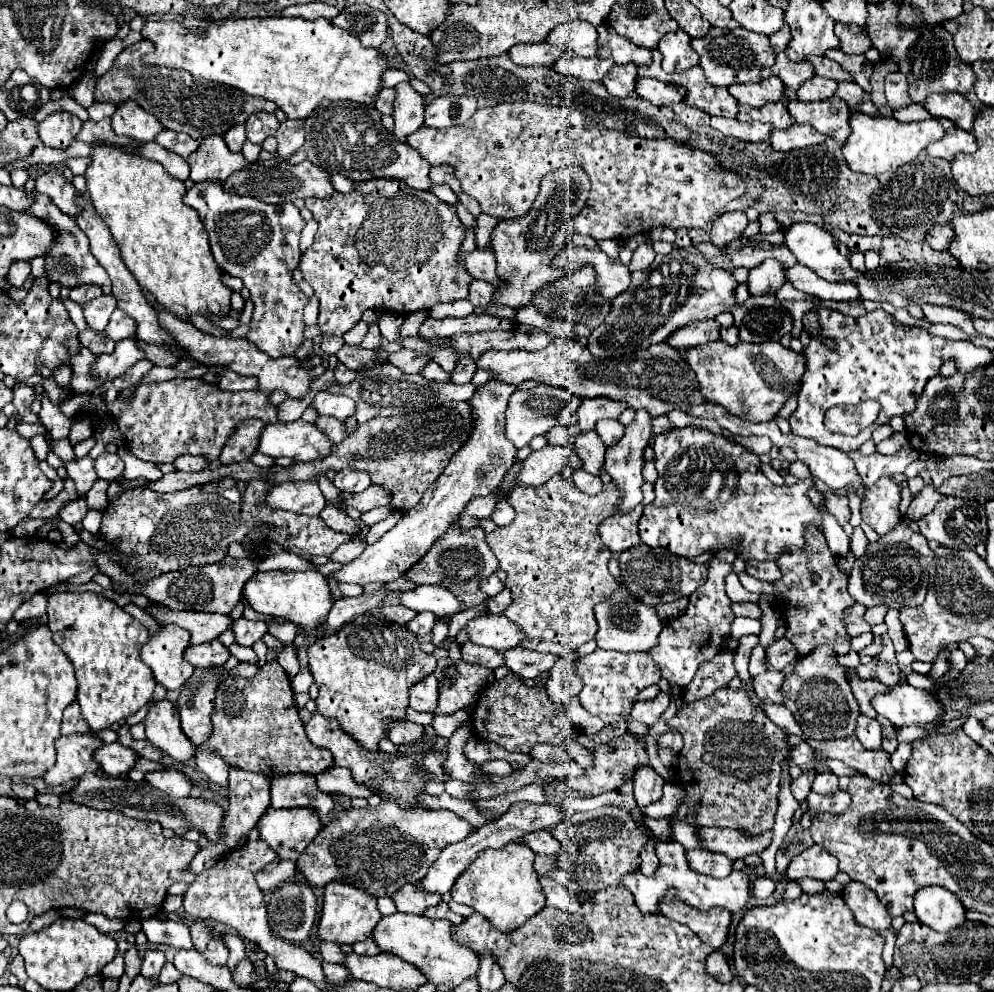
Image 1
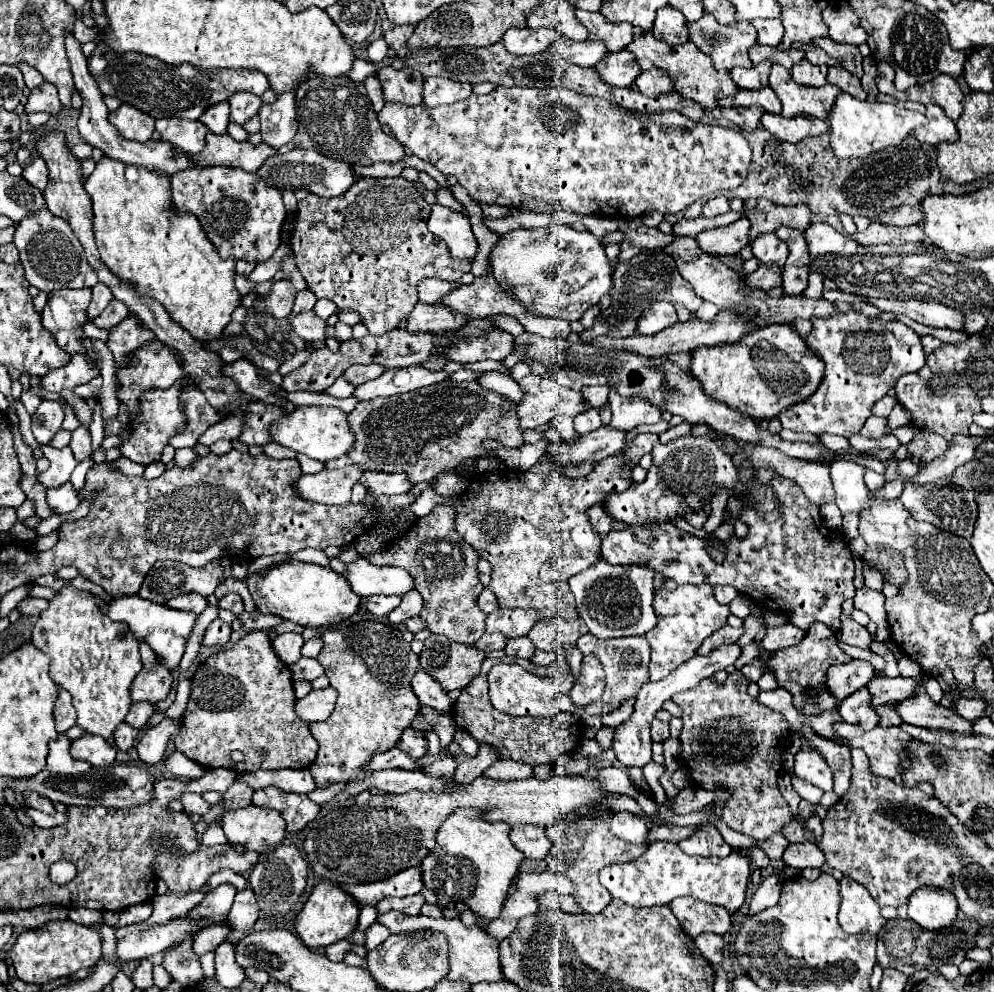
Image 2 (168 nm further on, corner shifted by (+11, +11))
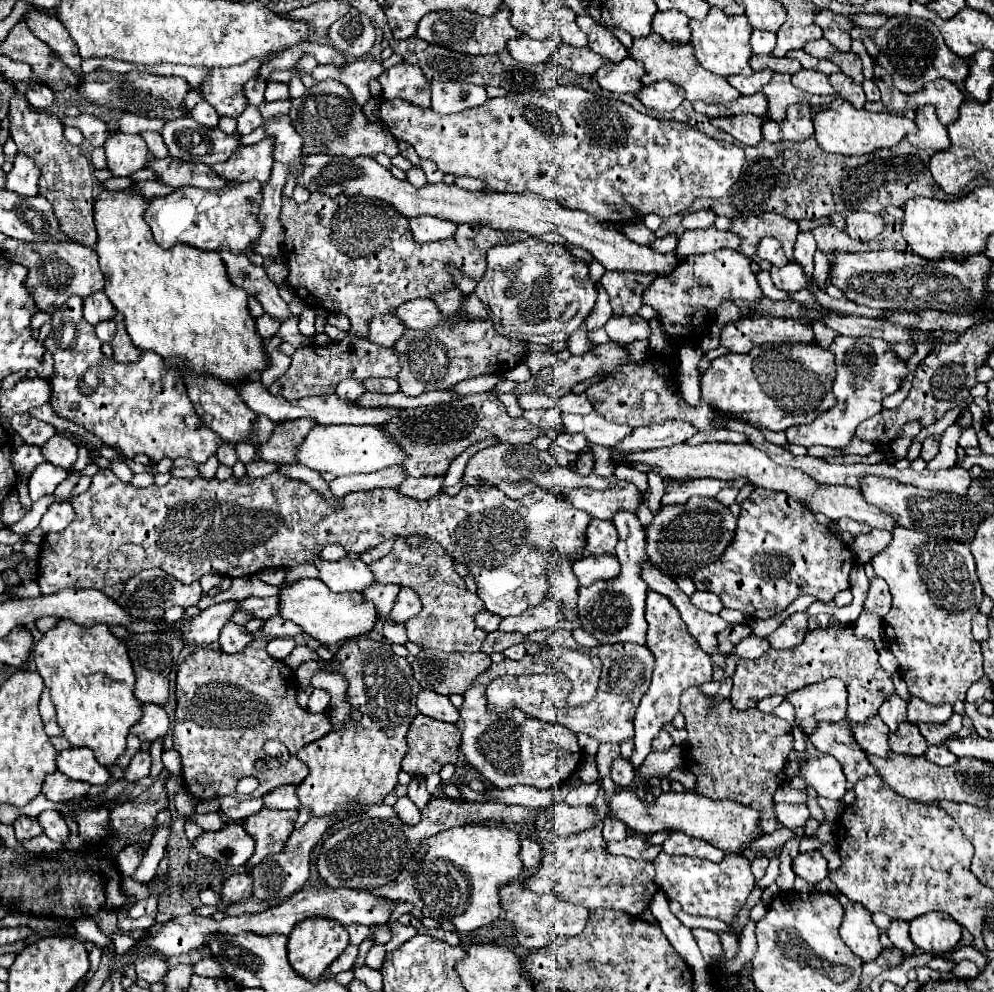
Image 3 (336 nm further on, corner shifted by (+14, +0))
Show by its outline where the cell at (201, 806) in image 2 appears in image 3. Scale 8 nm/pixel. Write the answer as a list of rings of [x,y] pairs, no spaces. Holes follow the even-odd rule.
[[[204,814],[196,818],[196,824],[200,824],[204,830],[222,830],[226,826],[226,822],[218,816],[218,814]]]

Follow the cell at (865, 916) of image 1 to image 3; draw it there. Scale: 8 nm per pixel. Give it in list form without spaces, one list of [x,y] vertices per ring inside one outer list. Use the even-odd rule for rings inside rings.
[[[844,894],[838,896],[840,904],[844,906],[844,920],[840,924],[840,936],[850,946],[854,954],[858,954],[864,962],[874,960],[880,952],[880,930],[872,922],[870,912],[852,900],[848,900]]]

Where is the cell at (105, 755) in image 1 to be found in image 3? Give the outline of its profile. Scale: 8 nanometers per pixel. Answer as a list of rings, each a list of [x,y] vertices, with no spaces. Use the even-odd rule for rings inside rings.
[[[68,748],[56,756],[56,770],[72,780],[88,784],[106,784],[108,770],[102,768],[90,748]]]

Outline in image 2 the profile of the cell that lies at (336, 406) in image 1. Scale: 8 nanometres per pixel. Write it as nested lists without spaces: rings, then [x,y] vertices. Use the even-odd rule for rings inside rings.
[[[339,377],[329,389],[325,389],[325,391],[321,391],[321,393],[331,395],[331,397],[339,397],[339,399],[345,399],[345,397],[351,397],[353,389],[355,389],[355,387],[353,387],[351,383],[347,383],[343,377]]]

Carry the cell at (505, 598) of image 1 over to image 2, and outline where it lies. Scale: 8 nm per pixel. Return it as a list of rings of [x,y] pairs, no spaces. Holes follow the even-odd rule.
[[[483,589],[483,593],[479,595],[479,607],[483,609],[483,613],[493,613],[499,605],[497,605],[497,599],[495,599],[495,595],[493,595],[493,591],[491,589]]]

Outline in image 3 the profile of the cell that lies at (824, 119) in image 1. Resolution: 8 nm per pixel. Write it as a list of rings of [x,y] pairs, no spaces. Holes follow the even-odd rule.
[[[774,74],[772,82],[764,88],[764,94],[768,100],[768,116],[772,120],[784,120],[790,104],[800,104],[806,100],[804,92],[792,86],[790,74]]]

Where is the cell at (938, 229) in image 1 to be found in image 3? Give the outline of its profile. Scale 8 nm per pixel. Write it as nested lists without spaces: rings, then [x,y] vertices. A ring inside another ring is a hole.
[[[866,210],[844,212],[842,216],[846,220],[846,232],[858,242],[870,242],[884,228],[884,220],[878,214],[870,214]]]

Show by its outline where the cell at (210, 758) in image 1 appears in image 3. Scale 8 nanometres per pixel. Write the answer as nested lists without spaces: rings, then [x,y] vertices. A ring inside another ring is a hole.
[[[288,784],[288,786],[280,786],[272,792],[268,792],[266,796],[262,796],[266,806],[274,806],[274,808],[300,808],[298,796],[296,796],[296,786]]]

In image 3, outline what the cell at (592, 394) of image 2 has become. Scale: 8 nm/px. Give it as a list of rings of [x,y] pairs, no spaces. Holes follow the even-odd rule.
[[[566,394],[558,398],[556,406],[560,408],[560,412],[574,412],[574,414],[588,414],[594,410],[584,394]]]

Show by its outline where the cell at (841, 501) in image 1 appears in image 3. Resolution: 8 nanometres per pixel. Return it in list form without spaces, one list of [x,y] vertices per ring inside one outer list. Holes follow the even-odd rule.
[[[708,442],[700,446],[688,446],[688,444],[676,444],[674,448],[658,448],[654,452],[632,452],[630,456],[614,456],[610,452],[610,460],[614,466],[630,466],[640,472],[656,472],[664,480],[692,480],[692,478],[718,478],[718,480],[734,480],[734,478],[748,478],[754,486],[762,486],[768,490],[778,490],[786,492],[788,496],[796,498],[802,504],[808,504],[814,512],[826,514],[830,520],[840,520],[840,518],[852,518],[858,522],[864,522],[872,528],[888,530],[892,532],[896,526],[896,520],[882,512],[880,508],[868,504],[860,490],[850,488],[850,486],[820,486],[814,482],[810,476],[806,476],[802,470],[794,468],[784,468],[774,464],[764,452],[750,444],[720,444],[720,442]]]

